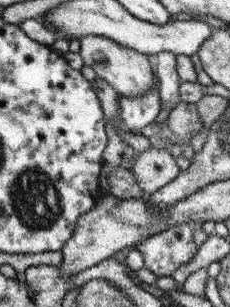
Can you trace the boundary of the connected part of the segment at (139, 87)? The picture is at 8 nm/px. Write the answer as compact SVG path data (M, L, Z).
M85 36L80 40L79 53L84 65L92 68L98 78L104 79L108 85L114 88L119 97L141 96L156 85L158 75L156 75L154 57L142 54L127 46L119 45L112 39L102 36Z

